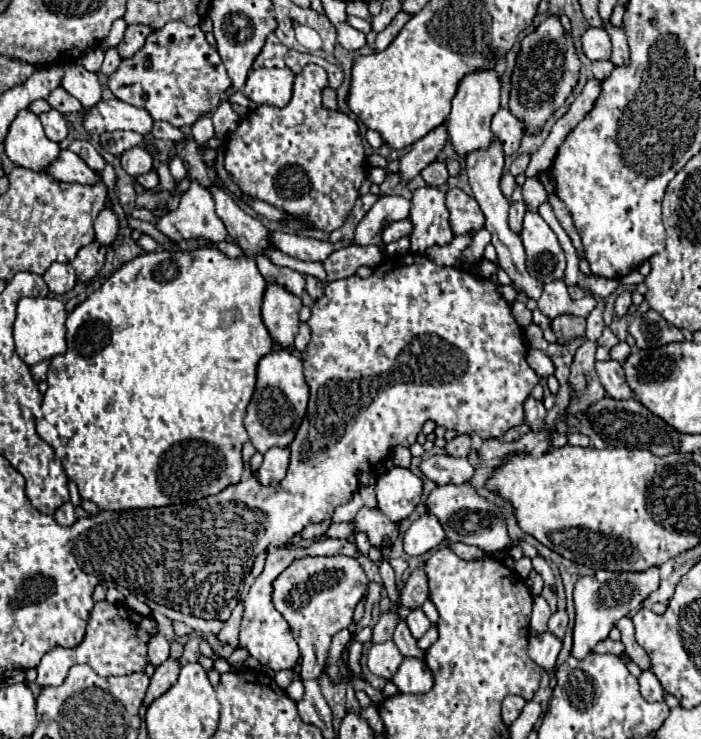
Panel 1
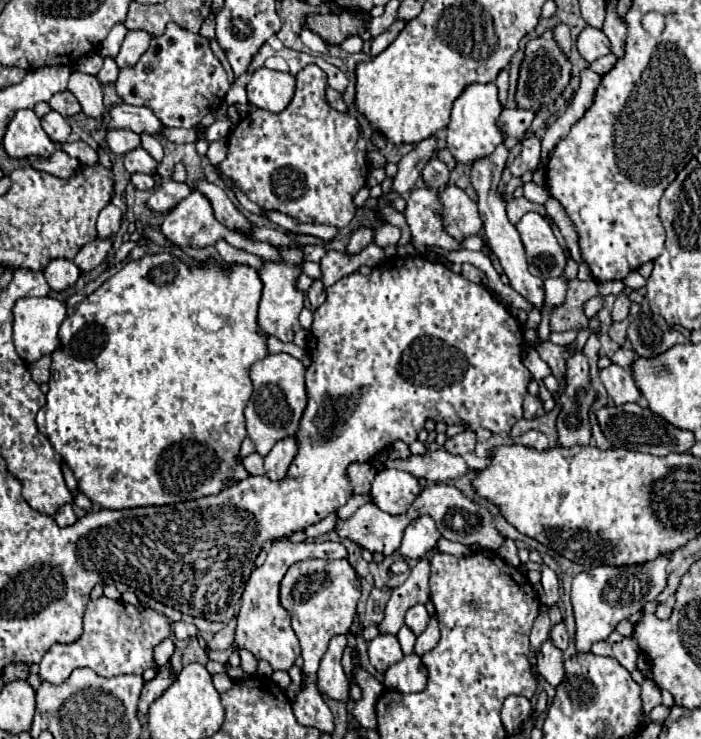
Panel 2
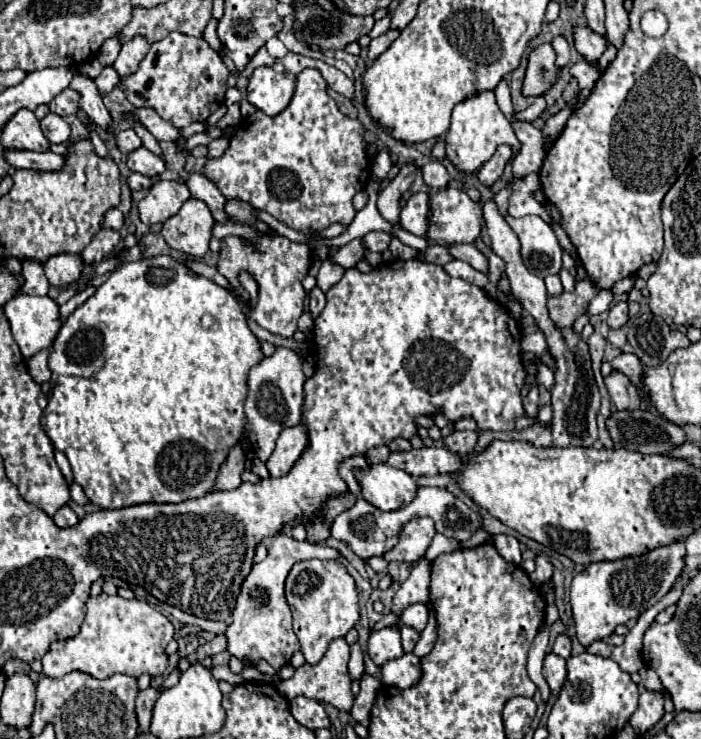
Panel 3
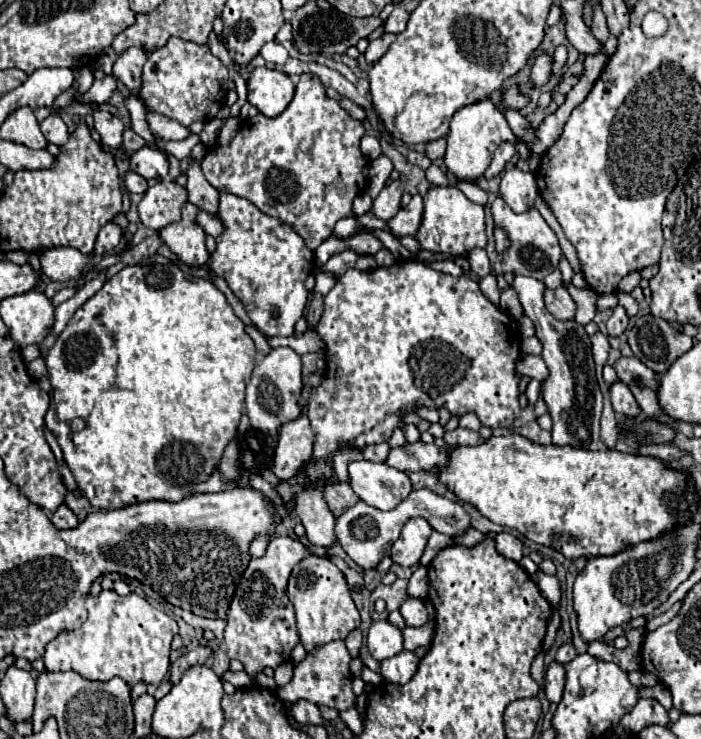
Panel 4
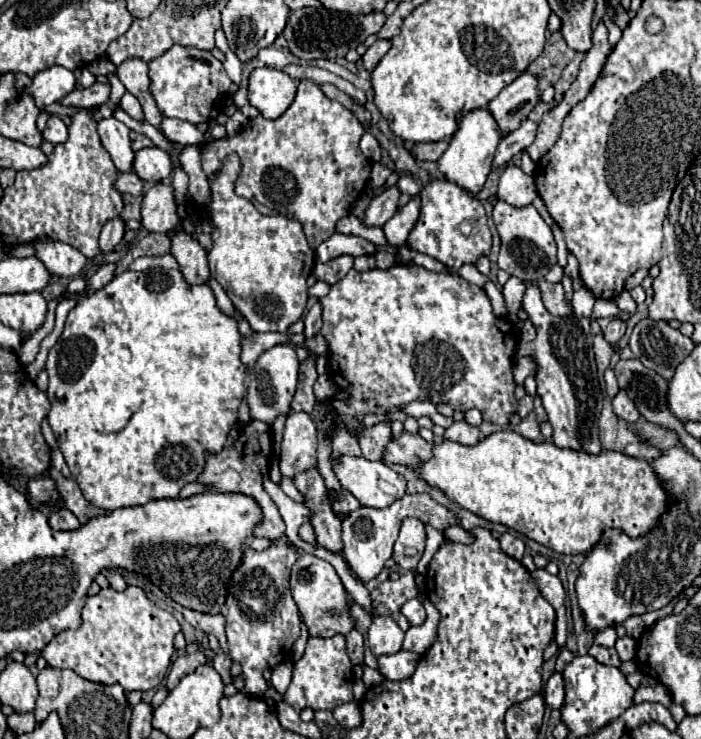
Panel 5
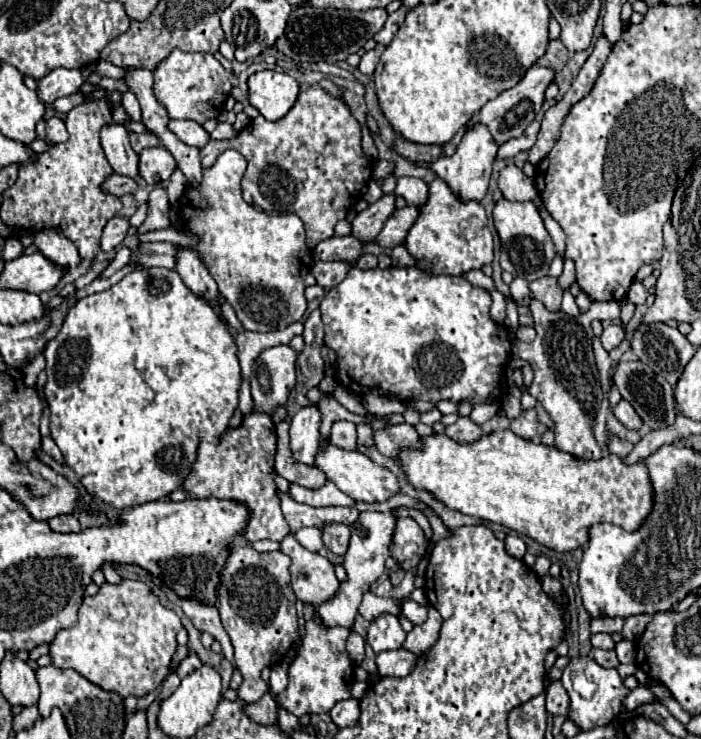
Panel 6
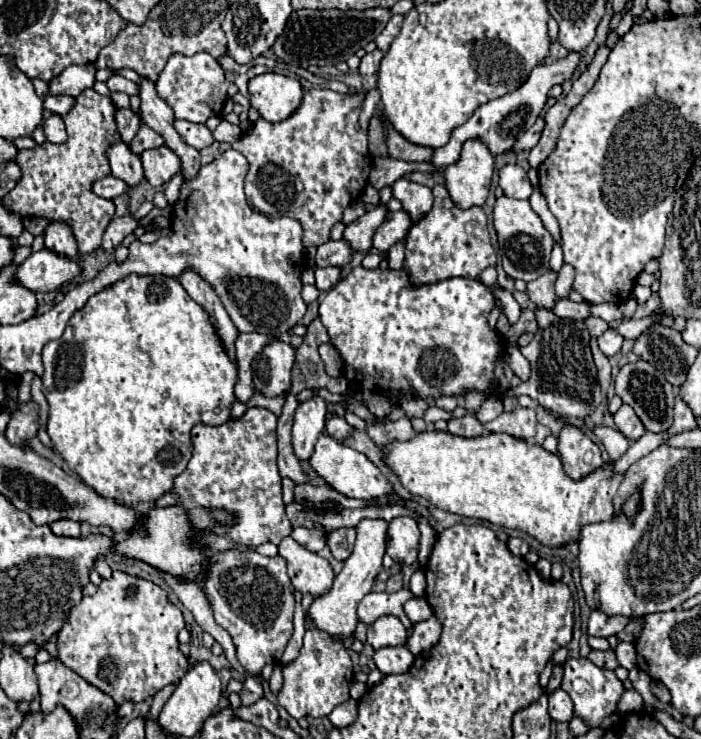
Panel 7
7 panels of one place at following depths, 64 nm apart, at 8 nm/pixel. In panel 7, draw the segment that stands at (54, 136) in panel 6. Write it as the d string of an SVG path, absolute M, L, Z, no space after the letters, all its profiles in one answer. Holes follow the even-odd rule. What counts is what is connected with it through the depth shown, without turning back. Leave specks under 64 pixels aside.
M52 114L48 120L44 120L44 134L52 144L60 144L66 140L66 128L58 114Z

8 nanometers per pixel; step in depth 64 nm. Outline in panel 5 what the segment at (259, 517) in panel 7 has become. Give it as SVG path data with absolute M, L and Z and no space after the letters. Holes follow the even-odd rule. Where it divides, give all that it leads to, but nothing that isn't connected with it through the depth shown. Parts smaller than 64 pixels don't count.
M250 422L242 428L242 436L238 438L238 442L232 448L224 448L220 454L208 456L206 460L206 468L200 474L198 482L202 484L212 484L214 490L218 492L240 492L240 494L248 494L252 496L262 512L264 512L264 520L260 526L254 528L254 536L264 536L270 540L278 540L284 534L284 520L278 514L276 504L270 500L270 496L266 494L266 490L262 488L262 482L268 478L268 458L272 454L272 436L270 436L270 426L264 422Z

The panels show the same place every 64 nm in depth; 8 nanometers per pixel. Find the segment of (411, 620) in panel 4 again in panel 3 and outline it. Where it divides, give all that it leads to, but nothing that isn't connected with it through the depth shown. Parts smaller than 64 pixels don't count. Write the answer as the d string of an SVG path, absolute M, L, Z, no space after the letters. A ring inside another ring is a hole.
M412 604L404 610L404 614L400 616L400 622L422 632L426 628L426 622L428 622L428 608L424 604Z

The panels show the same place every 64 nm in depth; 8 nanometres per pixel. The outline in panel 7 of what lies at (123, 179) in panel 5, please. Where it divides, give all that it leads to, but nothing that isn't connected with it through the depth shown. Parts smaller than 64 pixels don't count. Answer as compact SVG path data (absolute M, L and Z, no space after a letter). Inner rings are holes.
M106 176L106 178L98 180L98 182L92 186L92 190L94 190L98 196L104 196L104 198L114 200L116 196L120 196L120 194L128 192L128 184L126 184L124 180L120 180L120 178Z

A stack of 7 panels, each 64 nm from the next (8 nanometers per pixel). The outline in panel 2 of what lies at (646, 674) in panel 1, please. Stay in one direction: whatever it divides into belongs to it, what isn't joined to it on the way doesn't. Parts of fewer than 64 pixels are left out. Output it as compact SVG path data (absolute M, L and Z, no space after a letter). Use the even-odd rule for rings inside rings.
M644 678L644 682L642 682L642 702L644 702L644 710L650 710L650 708L662 704L660 688L650 678Z

